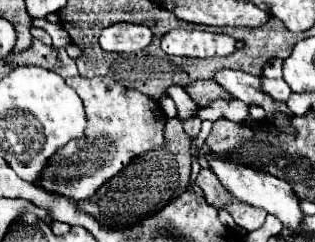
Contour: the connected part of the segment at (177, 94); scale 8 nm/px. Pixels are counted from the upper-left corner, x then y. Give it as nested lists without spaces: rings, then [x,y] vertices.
[[[171,86],[171,88],[167,90],[167,94],[173,98],[173,102],[175,102],[175,106],[177,106],[177,118],[179,118],[181,122],[197,116],[199,106],[195,104],[195,100],[191,100],[191,96],[189,96],[181,86]]]

